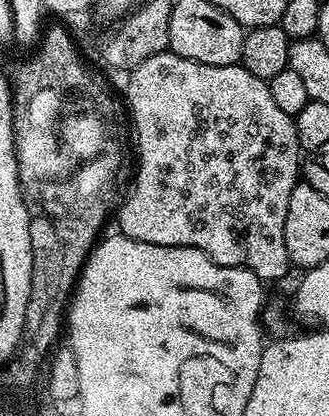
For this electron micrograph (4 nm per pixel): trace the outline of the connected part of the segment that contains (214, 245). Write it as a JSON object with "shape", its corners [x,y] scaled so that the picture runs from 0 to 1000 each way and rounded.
{"shape":[[[495,127],[450,137],[438,156],[392,173],[383,200],[383,248],[395,255],[395,276],[407,284],[407,325],[419,332],[419,413],[407,421],[407,452],[395,471],[371,488],[359,507],[356,553],[395,575],[438,579],[450,589],[511,589],[514,594],[581,594],[608,599],[657,637],[672,642],[748,642],[802,675],[857,671],[888,635],[875,618],[875,589],[863,589],[863,522],[875,522],[875,474],[888,454],[912,438],[912,356],[900,329],[894,279],[860,272],[827,236],[818,197],[790,185],[766,185],[754,166],[733,156],[620,156],[581,142],[562,142],[526,127]]]}

